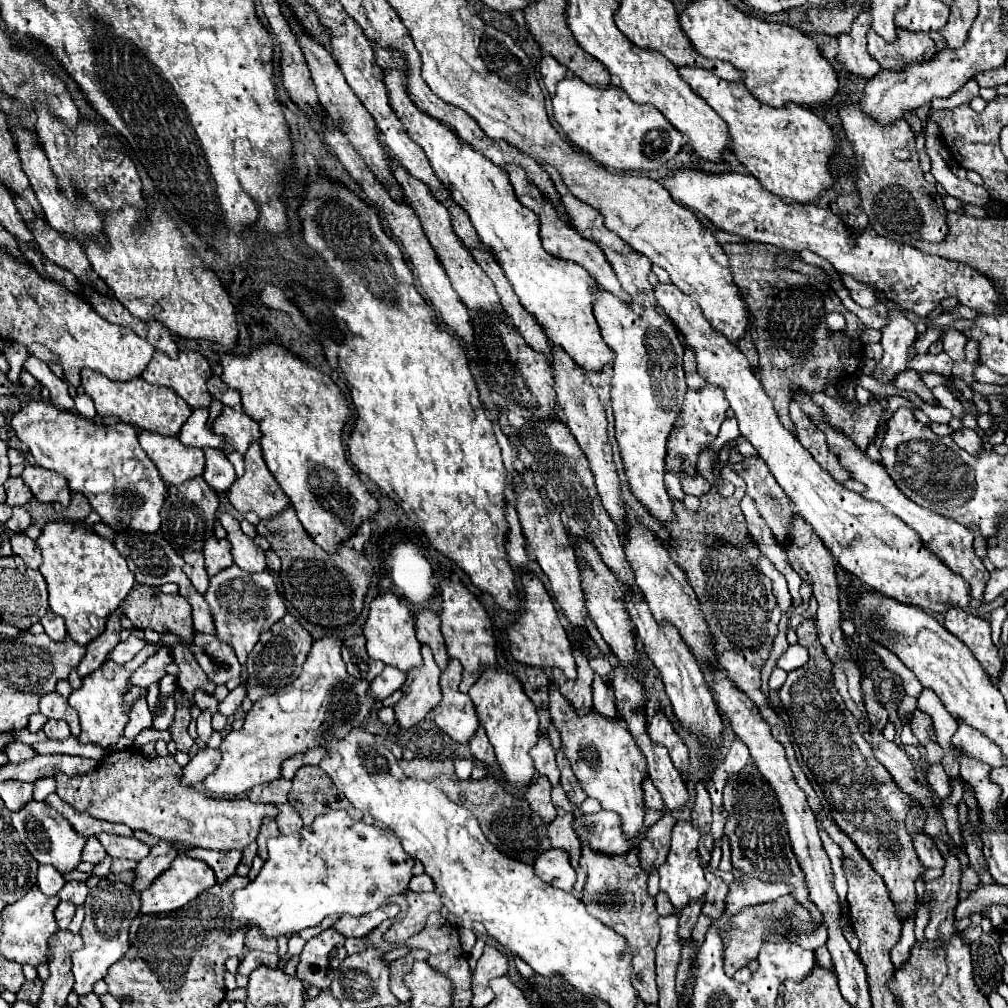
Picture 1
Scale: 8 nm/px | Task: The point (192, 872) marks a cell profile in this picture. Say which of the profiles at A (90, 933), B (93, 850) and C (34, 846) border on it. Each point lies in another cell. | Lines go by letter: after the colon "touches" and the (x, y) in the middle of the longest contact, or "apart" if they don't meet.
A: touches (140, 903)
B: apart
C: apart

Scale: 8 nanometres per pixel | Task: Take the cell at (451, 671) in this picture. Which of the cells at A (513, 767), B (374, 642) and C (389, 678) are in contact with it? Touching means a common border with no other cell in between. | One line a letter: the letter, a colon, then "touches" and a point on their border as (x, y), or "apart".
A: touches (475, 708)
B: apart
C: apart

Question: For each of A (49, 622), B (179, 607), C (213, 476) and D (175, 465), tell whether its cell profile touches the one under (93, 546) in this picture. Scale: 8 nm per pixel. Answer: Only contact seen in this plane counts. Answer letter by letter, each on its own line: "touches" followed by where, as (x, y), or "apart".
A: touches (61, 617)
B: touches (128, 593)
C: apart
D: apart

